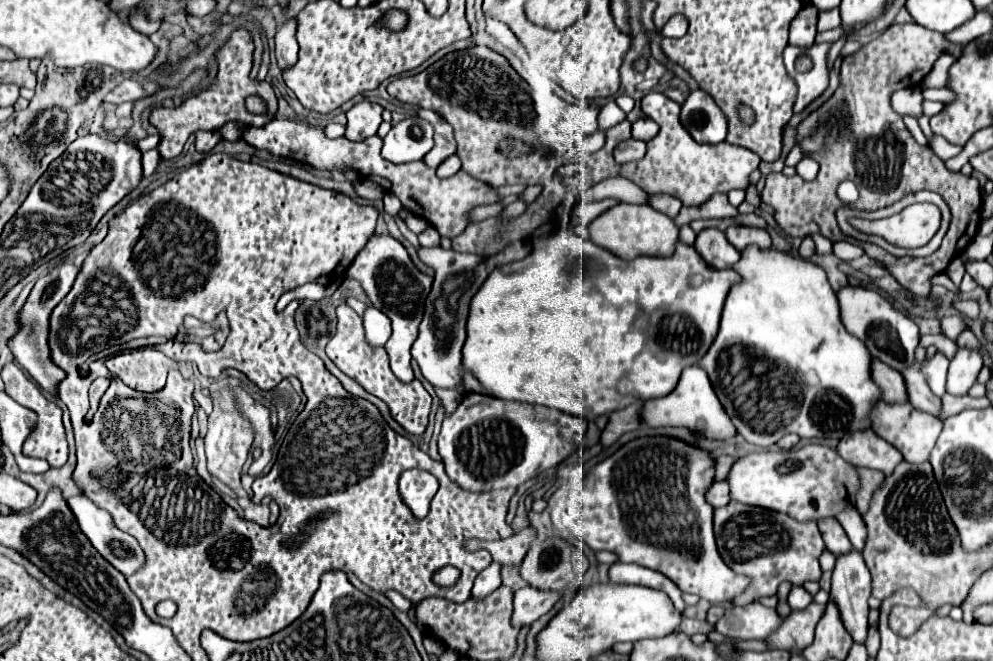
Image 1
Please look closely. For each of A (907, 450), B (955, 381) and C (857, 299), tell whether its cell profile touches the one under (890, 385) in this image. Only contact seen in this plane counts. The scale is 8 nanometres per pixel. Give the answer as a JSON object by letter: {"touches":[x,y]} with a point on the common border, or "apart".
{"A":{"touches":[893,402]},"B":"apart","C":{"touches":[886,363]}}

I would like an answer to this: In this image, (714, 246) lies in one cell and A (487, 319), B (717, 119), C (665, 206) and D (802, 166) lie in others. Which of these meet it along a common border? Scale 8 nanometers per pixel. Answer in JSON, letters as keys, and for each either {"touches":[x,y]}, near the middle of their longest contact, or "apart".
{"A":{"touches":[708,263]},"B":"apart","C":"apart","D":"apart"}

